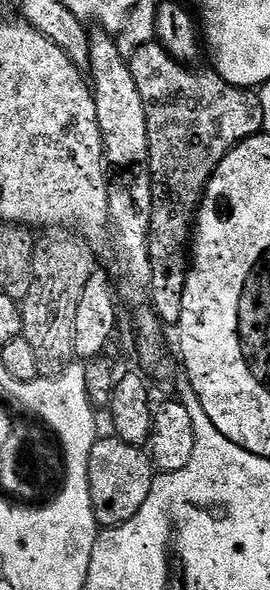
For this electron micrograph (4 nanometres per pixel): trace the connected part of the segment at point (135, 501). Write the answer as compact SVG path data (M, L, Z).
M109 434L105 440L104 437L97 439L94 450L90 450L90 498L94 506L97 525L111 526L134 518L134 514L138 514L138 510L142 510L142 502L146 502L146 498L150 498L153 479L152 457L143 447L127 444L125 440L115 434Z

